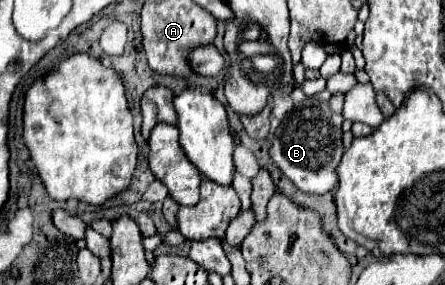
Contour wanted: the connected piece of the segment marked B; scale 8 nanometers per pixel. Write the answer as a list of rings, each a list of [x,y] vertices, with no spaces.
[[[313,96],[305,98],[299,106],[295,106],[269,140],[269,154],[273,162],[301,192],[325,194],[335,190],[337,186],[335,168],[343,156],[341,124],[343,114],[333,112],[327,102],[321,102],[317,96]]]

